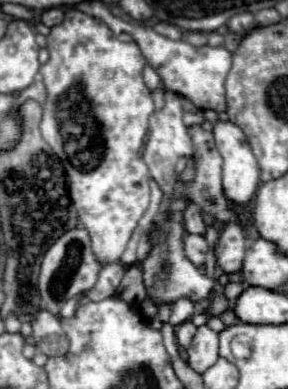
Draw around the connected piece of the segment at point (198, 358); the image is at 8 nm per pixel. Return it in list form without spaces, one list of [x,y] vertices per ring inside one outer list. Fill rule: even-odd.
[[[207,325],[199,327],[187,355],[189,367],[193,367],[197,373],[203,373],[219,359],[219,335]]]

